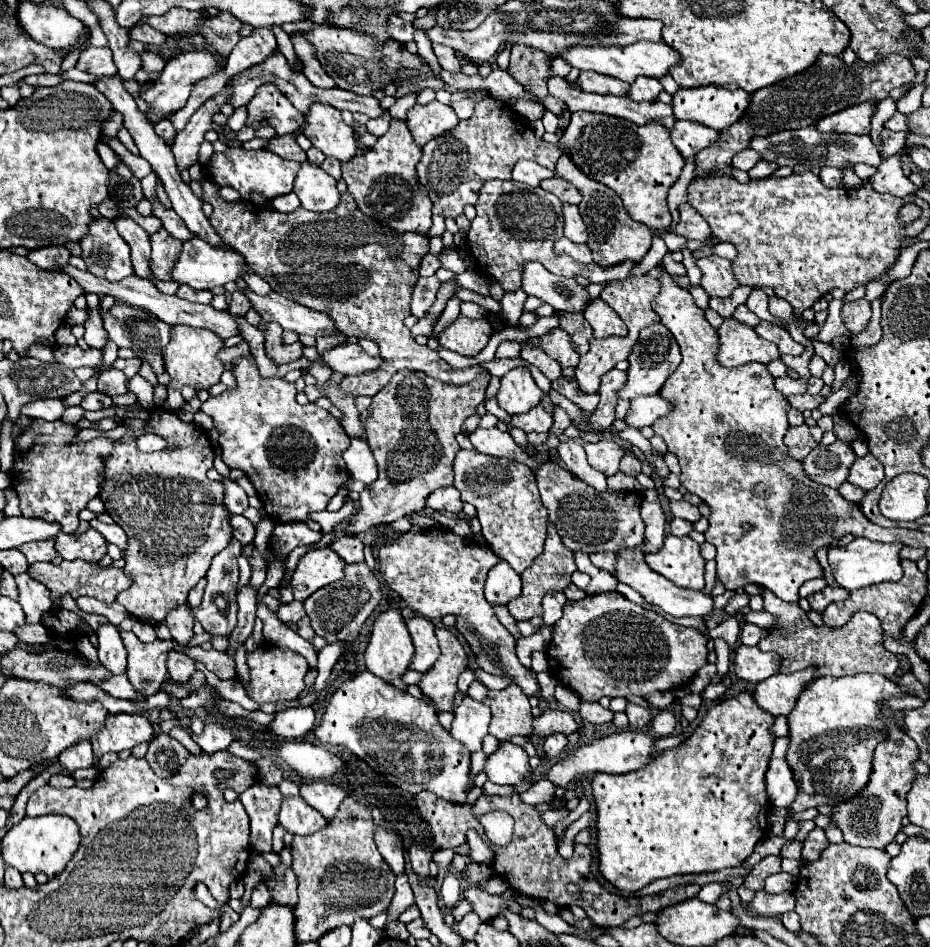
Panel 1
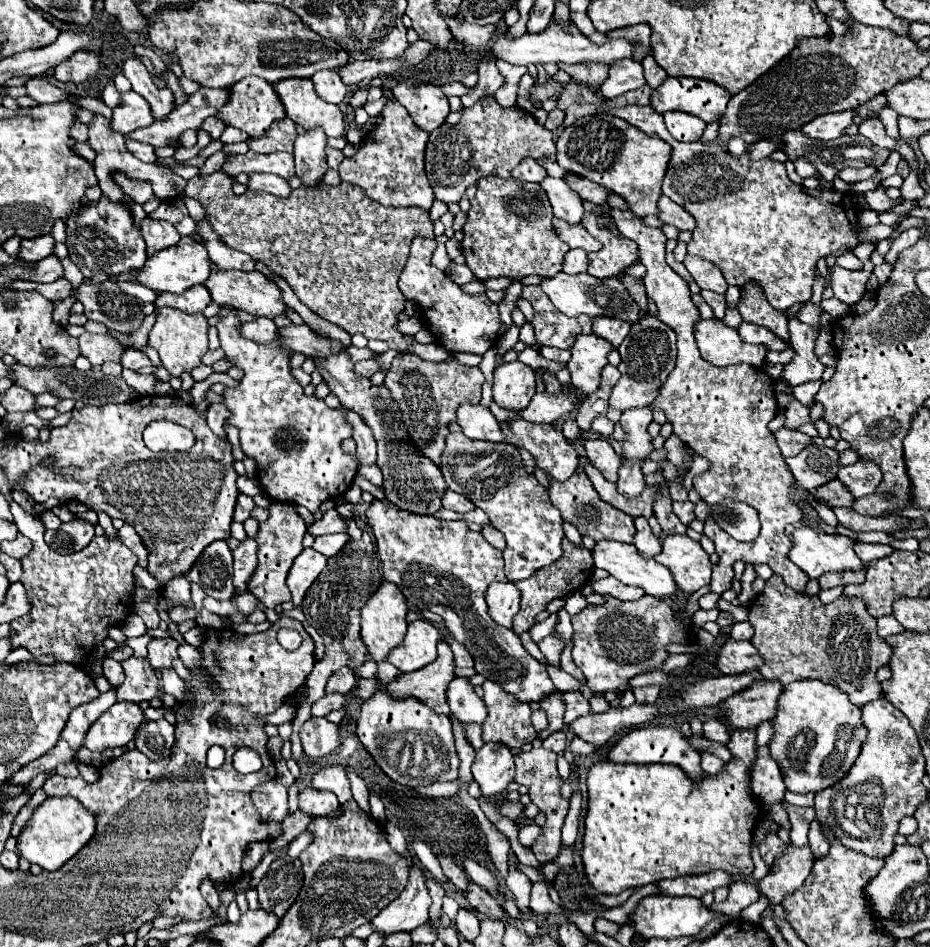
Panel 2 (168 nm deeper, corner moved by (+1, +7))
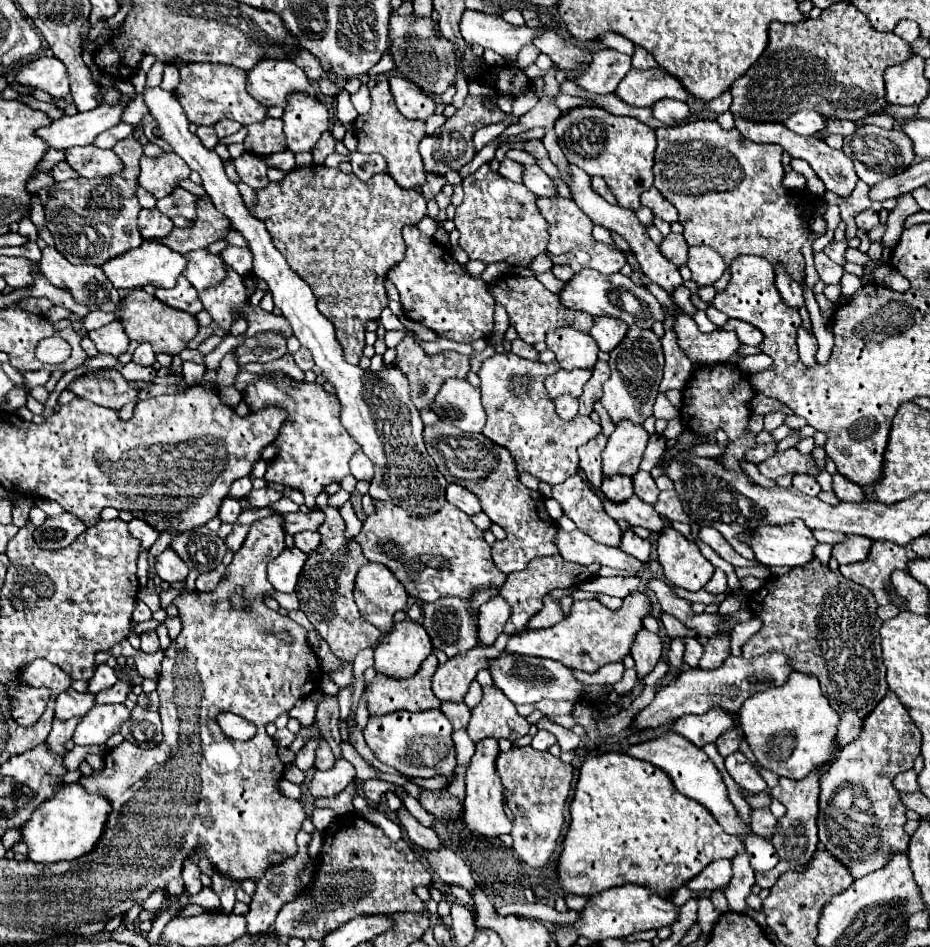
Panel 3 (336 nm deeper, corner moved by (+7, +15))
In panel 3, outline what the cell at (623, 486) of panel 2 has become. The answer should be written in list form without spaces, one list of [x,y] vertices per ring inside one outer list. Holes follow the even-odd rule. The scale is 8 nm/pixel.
[[[604,477],[600,491],[612,499],[612,501],[626,501],[628,497],[632,497],[634,489],[632,489],[632,477]]]

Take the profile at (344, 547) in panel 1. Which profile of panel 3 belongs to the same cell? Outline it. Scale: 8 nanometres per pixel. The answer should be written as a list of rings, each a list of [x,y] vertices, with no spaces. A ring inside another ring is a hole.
[[[312,531],[298,533],[298,535],[294,535],[294,545],[298,549],[304,549],[306,553],[312,553],[320,545],[320,533],[312,533]]]

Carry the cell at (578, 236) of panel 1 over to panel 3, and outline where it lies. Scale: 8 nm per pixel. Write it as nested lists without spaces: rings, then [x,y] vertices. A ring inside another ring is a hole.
[[[528,165],[524,169],[524,181],[522,181],[532,193],[540,197],[556,197],[556,185],[552,177],[548,177],[538,165]]]

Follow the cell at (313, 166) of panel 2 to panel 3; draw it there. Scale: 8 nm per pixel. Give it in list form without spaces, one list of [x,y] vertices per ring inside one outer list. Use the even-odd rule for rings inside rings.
[[[294,93],[282,115],[284,135],[292,153],[312,151],[320,135],[328,129],[328,109],[306,93]]]

